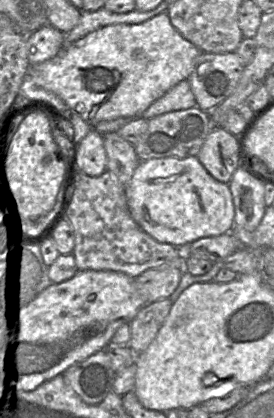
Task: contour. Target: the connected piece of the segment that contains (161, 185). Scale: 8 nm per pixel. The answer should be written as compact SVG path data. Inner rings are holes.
M197 156L140 161L131 180L125 185L125 194L130 214L136 223L156 241L175 247L192 244L201 238L228 233L235 225L235 209L229 184L213 178Z

